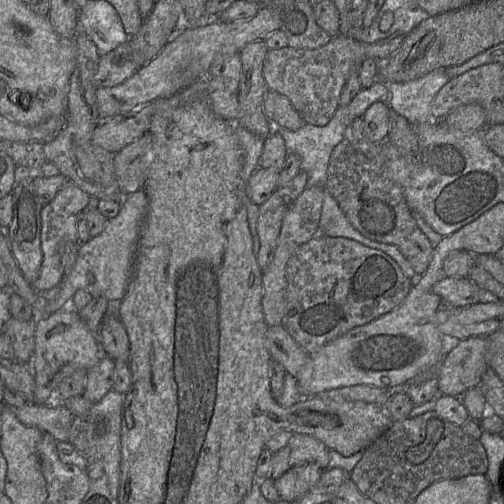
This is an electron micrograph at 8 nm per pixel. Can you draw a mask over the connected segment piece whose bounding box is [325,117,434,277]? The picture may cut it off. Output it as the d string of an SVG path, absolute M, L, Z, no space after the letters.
M362 117L347 126L343 139L332 150L325 189L334 197L348 222L363 236L397 247L417 277L425 273L434 244L418 229L401 188L387 177L384 143L373 143L365 136Z

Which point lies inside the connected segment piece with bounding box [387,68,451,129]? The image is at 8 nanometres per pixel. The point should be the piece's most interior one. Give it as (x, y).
(412, 100)

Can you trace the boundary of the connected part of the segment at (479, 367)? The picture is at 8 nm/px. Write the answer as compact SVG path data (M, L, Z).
M473 336L451 343L436 377L438 395L461 397L468 389L479 386L486 370L487 336Z

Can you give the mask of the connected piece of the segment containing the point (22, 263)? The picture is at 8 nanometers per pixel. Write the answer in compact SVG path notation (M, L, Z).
M28 176L15 182L11 194L13 196L13 218L7 227L7 235L13 255L27 282L32 286L39 276L43 253L41 250L41 212L44 205L38 199L33 185L34 176Z

